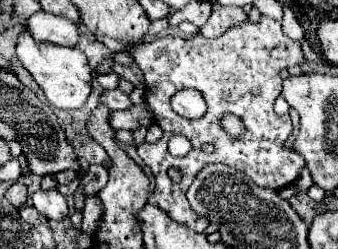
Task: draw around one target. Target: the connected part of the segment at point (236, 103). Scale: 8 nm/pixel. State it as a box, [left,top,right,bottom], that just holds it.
[131,17,305,233]

